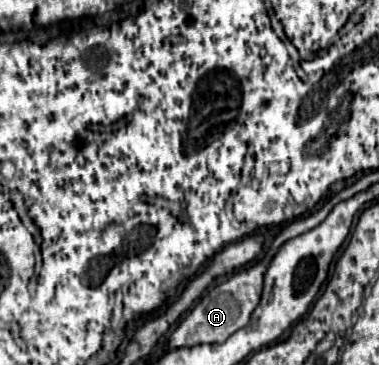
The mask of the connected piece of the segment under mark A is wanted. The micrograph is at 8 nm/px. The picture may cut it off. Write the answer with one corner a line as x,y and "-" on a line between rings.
269,262
265,266
251,266
245,270
239,270
235,276
231,276
227,282
215,286
207,292
205,298
181,320
181,324
175,328
175,332
169,338
169,348
191,348
199,344
221,344
225,342
233,332
243,328
249,322
251,312
257,308
261,290
263,290
263,274
269,268

